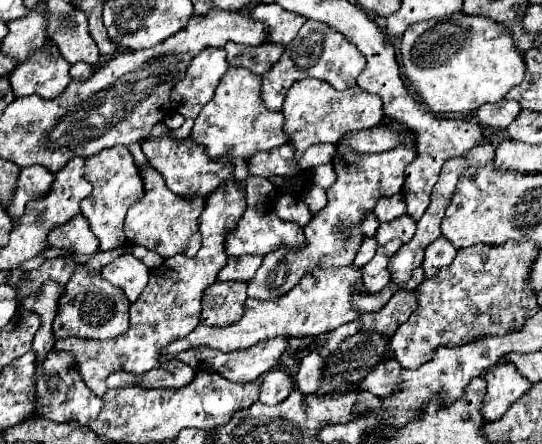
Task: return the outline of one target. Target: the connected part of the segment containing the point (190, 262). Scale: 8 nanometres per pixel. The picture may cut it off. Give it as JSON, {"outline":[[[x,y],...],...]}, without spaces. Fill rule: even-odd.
{"outline":[[[234,177],[210,197],[202,215],[200,215],[200,233],[202,233],[202,247],[196,257],[188,259],[186,255],[174,255],[165,259],[162,267],[150,273],[150,281],[144,287],[138,301],[130,305],[130,329],[124,335],[118,335],[108,341],[82,341],[76,337],[60,339],[72,341],[72,351],[80,351],[78,373],[86,387],[96,395],[102,397],[106,393],[106,377],[114,371],[128,371],[128,373],[146,373],[158,367],[158,353],[176,341],[186,337],[194,331],[200,323],[200,299],[202,293],[216,283],[218,271],[228,263],[226,253],[226,235],[238,225],[240,217],[244,215],[246,199],[240,193]]]}

